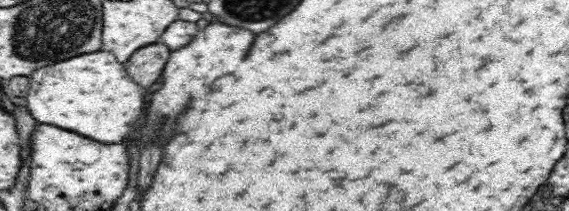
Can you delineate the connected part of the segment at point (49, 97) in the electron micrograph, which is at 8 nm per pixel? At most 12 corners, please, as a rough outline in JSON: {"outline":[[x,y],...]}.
{"outline":[[110,52],[30,76],[39,124],[124,140],[144,89]]}

